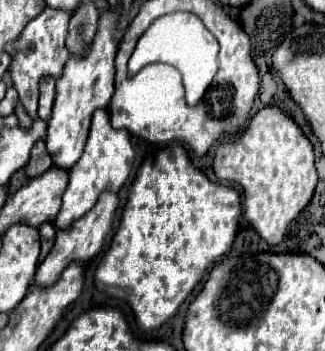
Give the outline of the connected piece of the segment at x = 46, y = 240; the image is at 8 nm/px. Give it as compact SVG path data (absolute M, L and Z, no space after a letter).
M42 223L38 227L38 233L40 233L40 243L42 243L42 253L40 253L40 259L44 259L48 255L48 251L52 249L54 245L54 235L56 235L56 229L52 223Z

